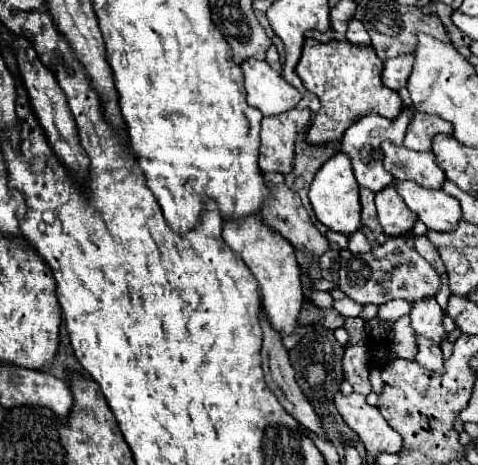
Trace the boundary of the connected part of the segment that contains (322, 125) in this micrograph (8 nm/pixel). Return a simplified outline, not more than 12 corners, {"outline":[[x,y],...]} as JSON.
{"outline":[[307,39],[297,63],[321,101],[307,143],[341,141],[403,103],[371,45]]}

